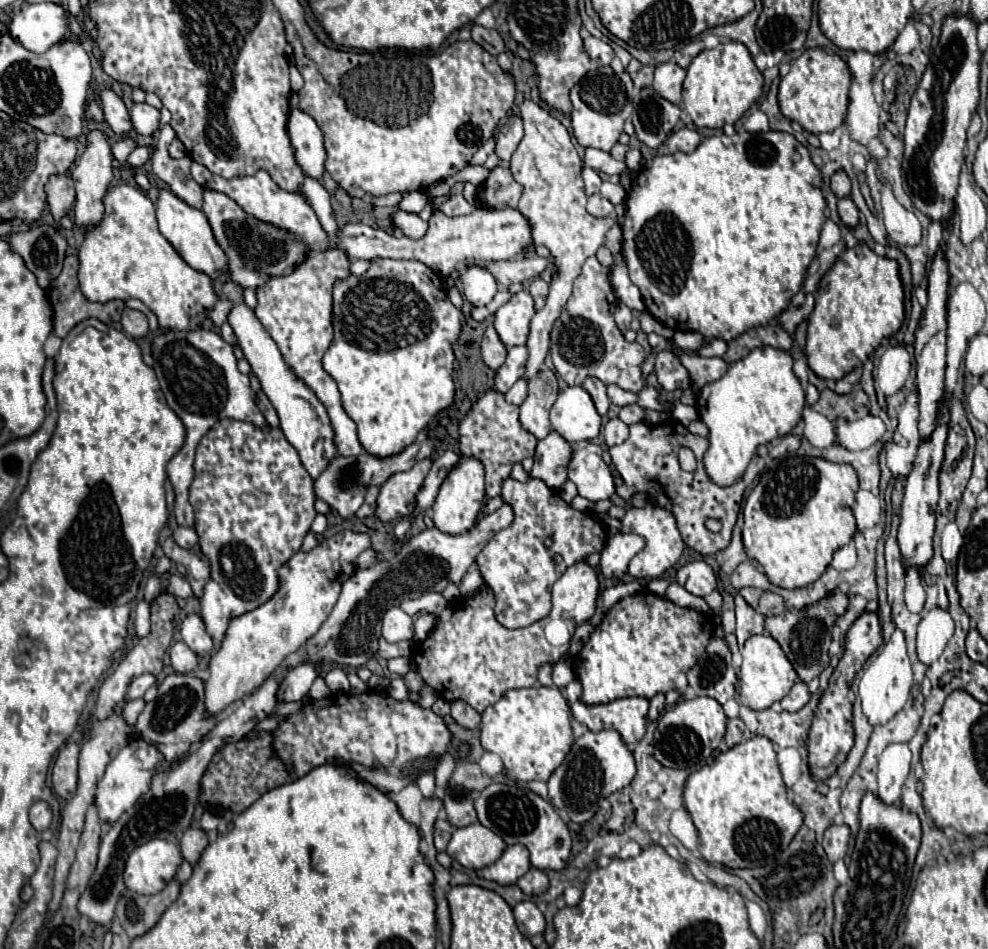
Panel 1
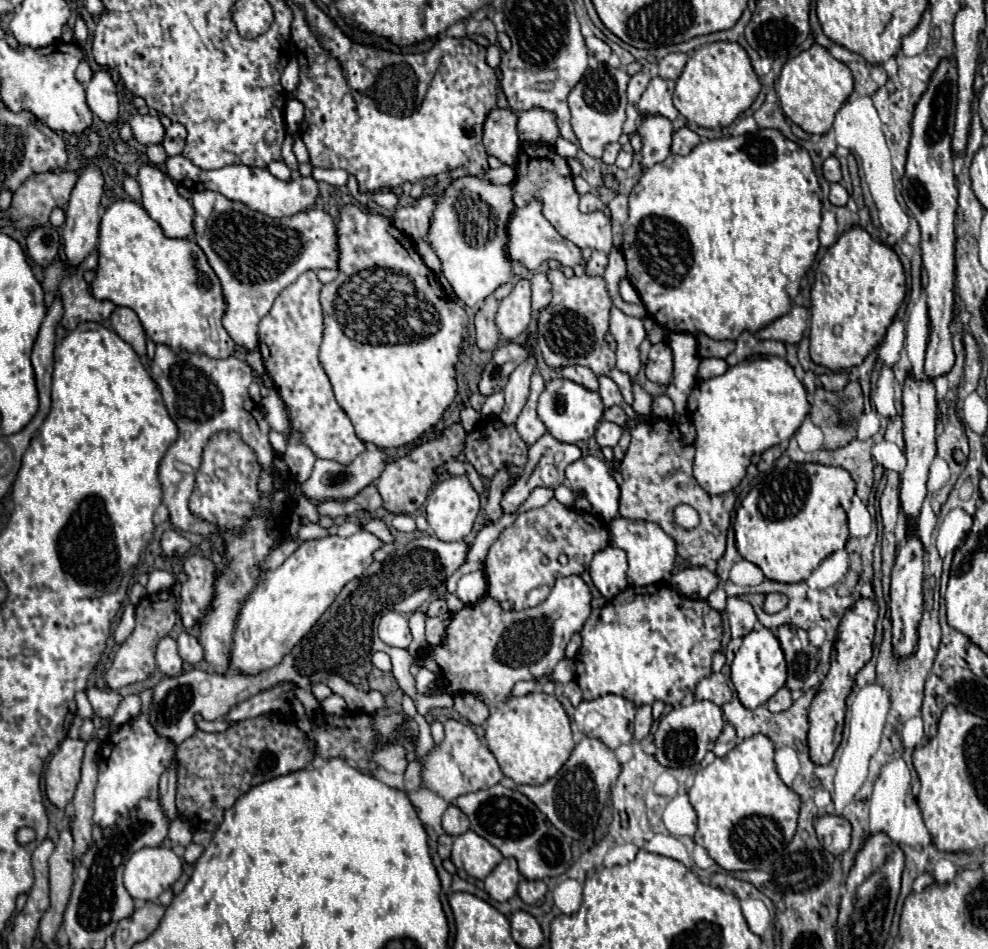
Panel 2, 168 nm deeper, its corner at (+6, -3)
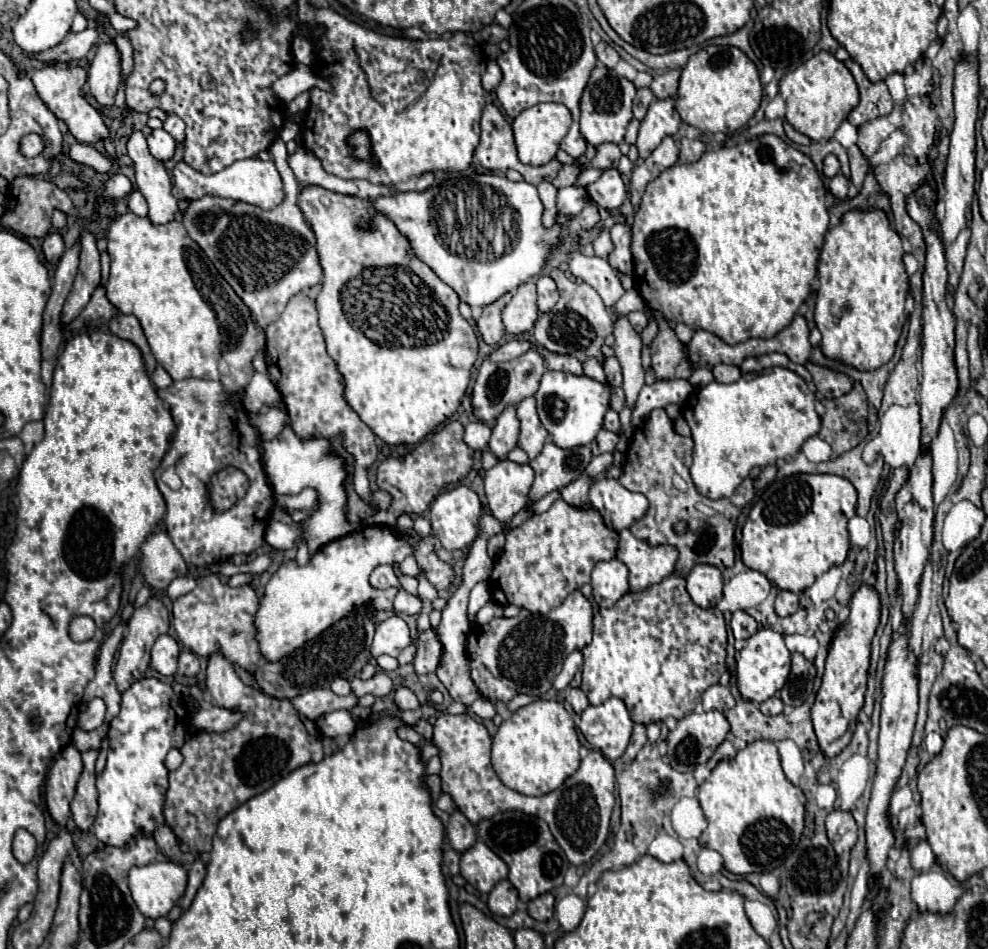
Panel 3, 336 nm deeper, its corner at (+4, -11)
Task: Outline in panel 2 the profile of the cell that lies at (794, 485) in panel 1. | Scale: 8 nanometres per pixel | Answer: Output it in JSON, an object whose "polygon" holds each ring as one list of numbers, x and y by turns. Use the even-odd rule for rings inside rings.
{"polygon":[[798,464,776,466,756,480,752,490,742,500,736,512,736,530,742,546,736,546,742,558,756,564,768,580,782,584,796,584,808,580,810,574,820,566,820,562,836,550,842,550,848,542,848,522,846,512,838,500,838,480,848,480,848,472,836,466,822,464]]}

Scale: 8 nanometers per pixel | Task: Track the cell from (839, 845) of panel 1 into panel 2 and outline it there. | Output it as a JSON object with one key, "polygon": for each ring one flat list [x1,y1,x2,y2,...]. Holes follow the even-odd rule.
{"polygon":[[826,814,816,820,816,834,820,844,832,854,840,856,850,846,850,822,842,816]]}

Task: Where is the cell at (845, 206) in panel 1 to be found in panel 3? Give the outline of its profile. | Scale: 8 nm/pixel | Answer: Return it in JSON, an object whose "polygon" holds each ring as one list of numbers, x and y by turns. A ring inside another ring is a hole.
{"polygon":[[842,172,836,174,834,178,830,178,830,184,828,184,830,192,832,192,838,200,844,200,844,198,846,198,846,194,848,194,848,186,850,186,850,182,848,182,848,178,846,178]]}

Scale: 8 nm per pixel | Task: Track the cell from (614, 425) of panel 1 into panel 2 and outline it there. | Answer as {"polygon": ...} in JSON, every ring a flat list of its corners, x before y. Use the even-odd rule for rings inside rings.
{"polygon":[[602,420,598,424,598,428,596,428,596,436,594,438,596,438,596,442,598,442,600,448,604,448,604,446,614,448,618,444,620,436,622,436,622,428,618,424,608,422,608,420]]}

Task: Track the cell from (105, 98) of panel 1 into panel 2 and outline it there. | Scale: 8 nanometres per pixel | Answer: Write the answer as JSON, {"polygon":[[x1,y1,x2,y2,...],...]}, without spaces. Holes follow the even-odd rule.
{"polygon":[[106,70,94,74,94,78,86,84,88,106,102,122,114,122,118,118,118,96,116,84]]}

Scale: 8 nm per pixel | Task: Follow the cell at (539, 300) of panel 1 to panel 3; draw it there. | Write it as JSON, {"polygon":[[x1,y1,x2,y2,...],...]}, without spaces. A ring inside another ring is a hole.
{"polygon":[[542,274,542,276,538,278,536,286,538,286,538,308,540,308,540,312,548,312,548,310,558,302,556,282,554,282,550,276]]}

